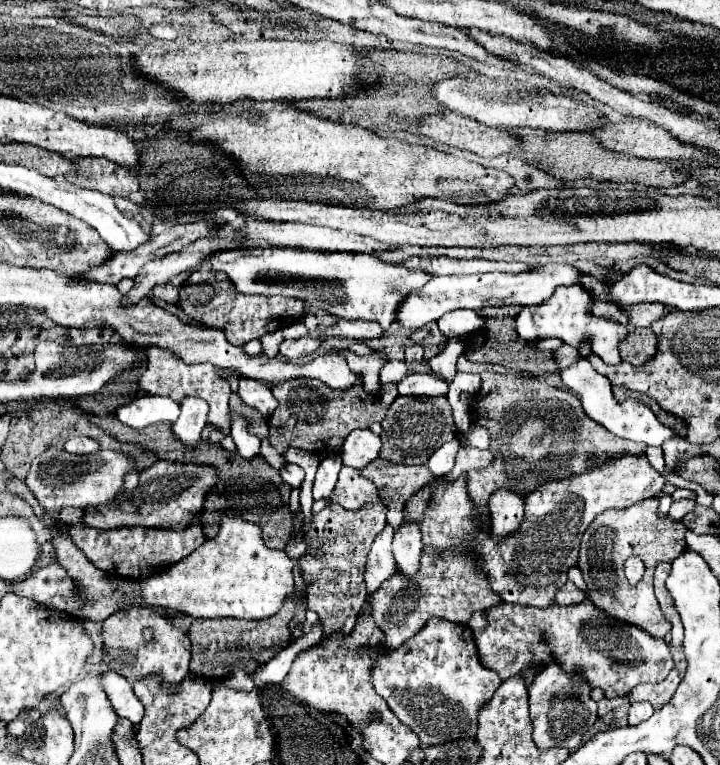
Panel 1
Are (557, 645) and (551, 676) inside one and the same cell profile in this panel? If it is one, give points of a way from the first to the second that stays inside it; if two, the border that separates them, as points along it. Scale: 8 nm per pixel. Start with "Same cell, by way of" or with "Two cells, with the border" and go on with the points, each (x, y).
Two cells, with the border (528, 690), (533, 685), (538, 673), (541, 673), (544, 667), (553, 666), (553, 664), (560, 666), (568, 677), (579, 678)

